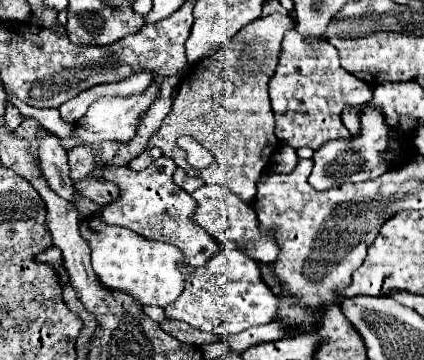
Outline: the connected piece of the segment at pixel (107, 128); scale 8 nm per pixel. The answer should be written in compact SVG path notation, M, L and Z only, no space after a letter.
M154 81L144 93L130 95L130 97L102 97L94 101L86 115L74 125L74 135L68 139L62 139L62 147L68 151L80 143L102 143L102 141L118 141L118 143L128 143L134 139L134 133L138 129L138 121L142 113L148 111L159 94L159 84Z

